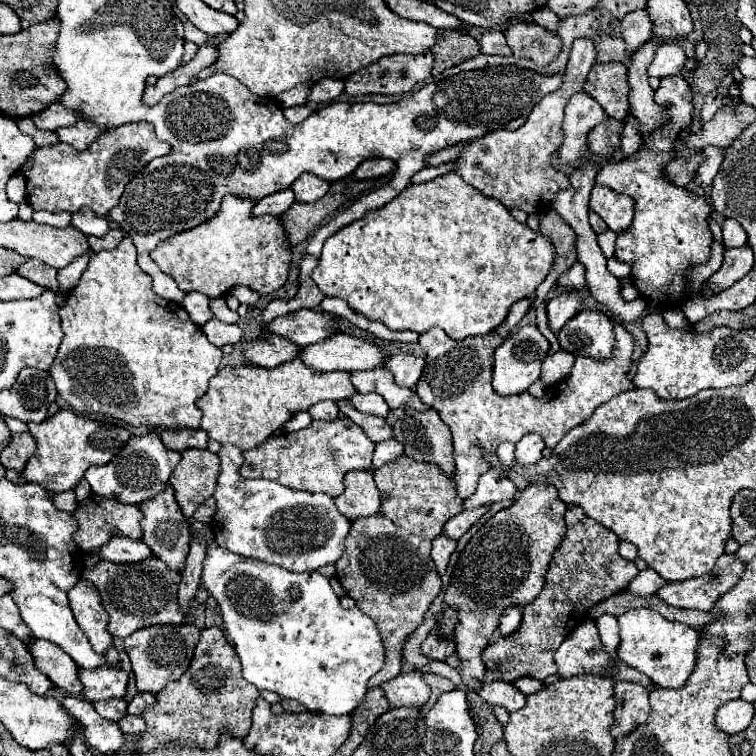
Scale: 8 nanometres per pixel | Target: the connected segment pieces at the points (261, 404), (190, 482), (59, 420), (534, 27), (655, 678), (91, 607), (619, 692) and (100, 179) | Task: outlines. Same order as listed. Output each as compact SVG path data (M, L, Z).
M298 358L266 370L256 366L222 368L208 386L208 392L196 402L204 412L200 428L216 442L230 442L242 450L250 450L266 442L296 412L308 410L322 400L342 400L356 392L346 372L318 372L306 368Z
M190 448L182 452L182 460L170 476L170 486L176 492L176 500L190 520L200 502L210 498L216 488L218 456L210 450Z
M60 410L52 418L46 418L40 424L28 426L38 448L26 462L22 478L44 486L48 492L74 490L82 480L84 472L94 464L108 464L116 456L116 448L122 450L130 432L120 426L106 426L94 420L88 420L72 410Z
M516 22L504 30L504 36L506 36L506 42L508 42L514 58L528 58L528 60L536 62L538 66L548 66L562 52L562 40L558 38L558 34L544 30L536 22Z
M630 608L622 616L618 616L618 624L620 624L618 658L622 662L646 674L656 686L662 688L684 686L696 664L696 646L700 634L694 628L670 622L652 608Z
M78 580L78 584L68 590L70 608L82 632L88 636L94 652L106 654L108 648L114 648L114 638L108 632L108 612L102 606L98 590L88 580Z
M614 682L614 698L616 698L616 710L614 710L616 720L610 728L610 734L614 738L626 736L636 726L648 720L650 702L648 702L648 690L644 686L630 682Z
M130 122L106 130L82 152L64 142L38 148L34 152L34 166L26 172L28 202L34 210L78 212L80 208L92 208L96 214L106 216L108 210L118 204L126 184L150 160L170 154L170 150L168 142L158 142L154 126L148 122Z

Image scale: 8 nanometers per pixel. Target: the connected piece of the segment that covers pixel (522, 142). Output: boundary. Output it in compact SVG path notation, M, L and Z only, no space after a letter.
M578 38L572 46L570 60L562 76L562 86L556 92L546 94L542 102L538 102L532 108L522 128L512 132L494 130L482 136L480 140L474 140L468 146L464 146L458 160L454 160L456 164L454 170L462 176L462 180L472 188L476 188L478 192L482 192L484 196L500 200L506 208L518 208L524 210L526 214L546 210L546 206L550 206L552 202L552 196L570 184L568 176L552 166L552 156L562 146L564 108L570 96L582 90L582 84L594 64L594 56L596 56L594 44L586 38Z

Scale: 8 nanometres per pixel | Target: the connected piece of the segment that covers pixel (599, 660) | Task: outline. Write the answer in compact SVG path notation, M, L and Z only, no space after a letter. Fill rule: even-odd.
M588 620L564 638L554 654L554 662L560 678L570 678L576 674L608 676L608 670L616 666L616 656L610 656L604 650L594 620ZM586 650L594 650L594 654L588 656Z

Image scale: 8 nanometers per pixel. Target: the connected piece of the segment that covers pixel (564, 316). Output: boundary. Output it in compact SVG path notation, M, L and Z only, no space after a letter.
M560 290L546 306L550 328L552 332L558 332L570 318L574 318L584 304L584 296L578 290Z

